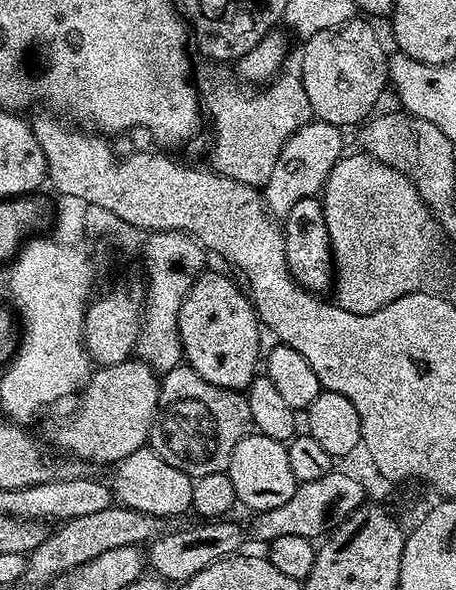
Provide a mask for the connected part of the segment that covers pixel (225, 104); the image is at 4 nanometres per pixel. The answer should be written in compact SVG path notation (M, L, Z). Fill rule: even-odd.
M215 72L207 75L202 82L199 82L199 98L208 119L209 116L211 118L213 128L212 163L210 165L216 173L224 175L225 178L239 180L240 183L260 189L268 182L282 146L297 129L314 119L311 103L301 79L296 73L282 73L266 86L256 89L259 90L257 92L249 92L250 87L248 85L236 79L231 72L230 74Z

